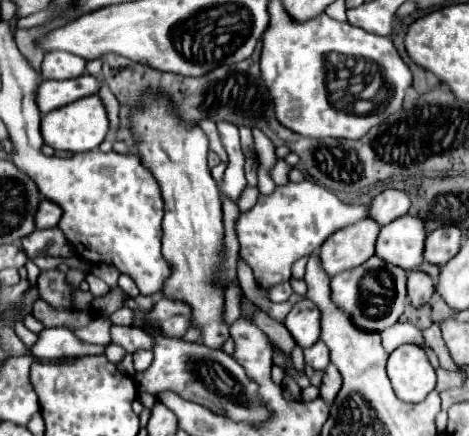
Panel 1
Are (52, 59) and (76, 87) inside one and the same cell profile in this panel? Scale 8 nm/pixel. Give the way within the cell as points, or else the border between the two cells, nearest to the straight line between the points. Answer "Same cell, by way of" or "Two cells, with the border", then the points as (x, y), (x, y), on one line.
Two cells, with the border (42, 79), (70, 80), (71, 78), (78, 78), (79, 76), (82, 76), (86, 73)

